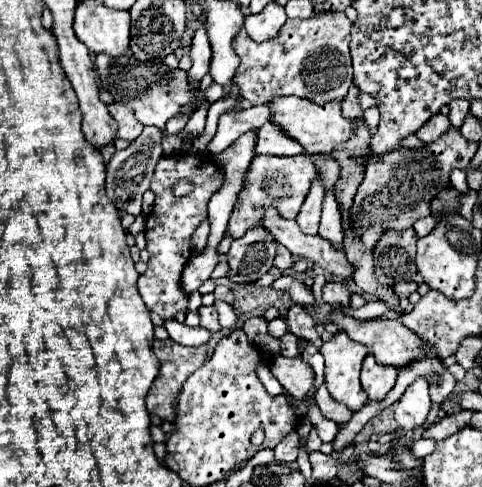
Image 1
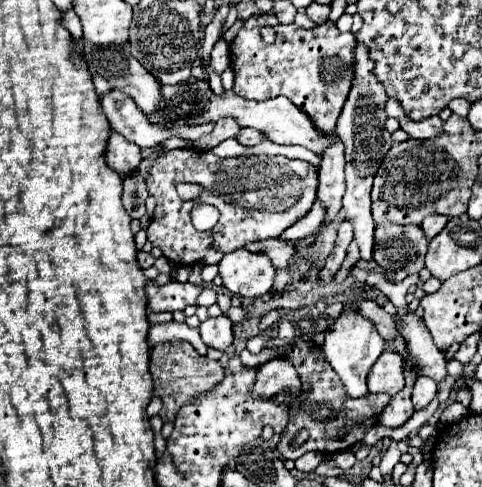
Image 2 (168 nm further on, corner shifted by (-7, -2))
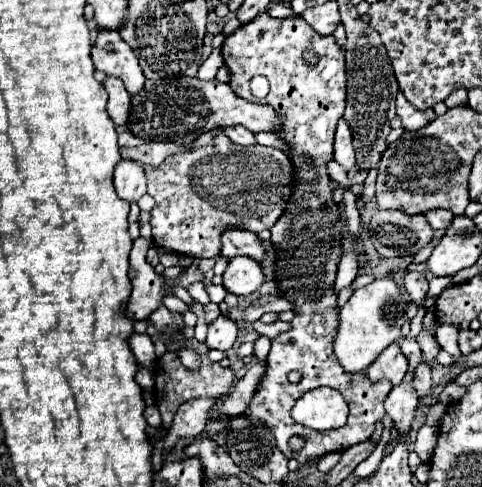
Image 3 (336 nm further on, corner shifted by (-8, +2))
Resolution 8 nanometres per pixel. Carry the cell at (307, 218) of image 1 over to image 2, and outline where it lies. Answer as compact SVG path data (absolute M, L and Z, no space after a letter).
M335 136L335 142L327 146L327 150L321 154L323 164L319 168L319 190L317 198L327 206L327 216L323 224L329 224L333 216L341 210L341 198L345 194L345 158L343 158L345 146Z

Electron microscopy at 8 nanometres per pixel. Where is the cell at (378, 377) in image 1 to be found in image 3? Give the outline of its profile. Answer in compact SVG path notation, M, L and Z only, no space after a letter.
M394 342L392 346L388 346L388 350L384 350L384 354L380 354L380 358L376 358L376 362L372 362L372 366L368 366L366 376L372 382L390 380L396 386L402 382L406 370L408 370L408 362L404 354L400 354L400 348Z

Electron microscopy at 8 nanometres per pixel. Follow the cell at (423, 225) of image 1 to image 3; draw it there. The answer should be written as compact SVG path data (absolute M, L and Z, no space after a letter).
M428 210L424 216L426 216L426 220L430 222L432 230L448 228L450 222L452 222L452 218L454 218L454 214L452 214L450 210Z

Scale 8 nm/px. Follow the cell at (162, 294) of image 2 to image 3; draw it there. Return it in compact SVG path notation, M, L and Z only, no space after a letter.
M136 238L130 252L130 280L132 296L128 300L128 314L136 320L146 320L162 300L172 294L172 288L166 288L166 280L156 274L156 270L146 262L148 240Z

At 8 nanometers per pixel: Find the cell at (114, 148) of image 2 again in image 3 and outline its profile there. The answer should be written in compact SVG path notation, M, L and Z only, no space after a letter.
M122 158L114 170L114 186L120 198L136 202L146 194L146 174L144 166L136 160Z

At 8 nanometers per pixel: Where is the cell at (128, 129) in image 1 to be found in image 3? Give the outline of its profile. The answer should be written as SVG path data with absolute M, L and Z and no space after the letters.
M108 76L104 80L104 88L108 92L108 114L110 118L114 120L116 126L126 126L128 120L130 120L130 94L126 92L124 84L120 78L114 78L114 76Z

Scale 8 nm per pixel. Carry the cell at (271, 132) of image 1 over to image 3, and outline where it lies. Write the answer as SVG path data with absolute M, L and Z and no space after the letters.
M230 126L230 128L224 128L224 134L238 146L252 146L256 144L256 138L250 130L246 130L244 126Z

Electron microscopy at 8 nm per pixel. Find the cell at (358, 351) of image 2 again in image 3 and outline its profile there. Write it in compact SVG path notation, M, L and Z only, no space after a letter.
M392 278L374 280L350 296L340 310L340 324L334 336L334 354L348 374L364 372L396 338L400 338L400 328L404 324L402 314L406 312L408 300L410 296L406 290Z

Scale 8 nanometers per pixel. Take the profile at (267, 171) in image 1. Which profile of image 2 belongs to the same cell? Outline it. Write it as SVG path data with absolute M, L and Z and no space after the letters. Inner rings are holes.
M173 150L159 156L147 176L147 192L157 200L151 224L147 228L149 242L163 250L163 256L173 264L201 262L209 248L223 250L223 254L243 248L249 242L277 238L305 216L317 194L317 168L303 160L289 160L285 156L239 156L219 158L203 150ZM197 182L203 192L195 200L183 200L175 184ZM195 204L211 204L219 210L219 222L209 232L199 232L191 224L191 210Z

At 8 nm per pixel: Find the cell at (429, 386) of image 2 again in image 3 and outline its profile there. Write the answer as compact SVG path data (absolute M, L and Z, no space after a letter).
M422 362L414 374L414 388L418 390L420 396L428 396L432 392L432 374L430 368Z

